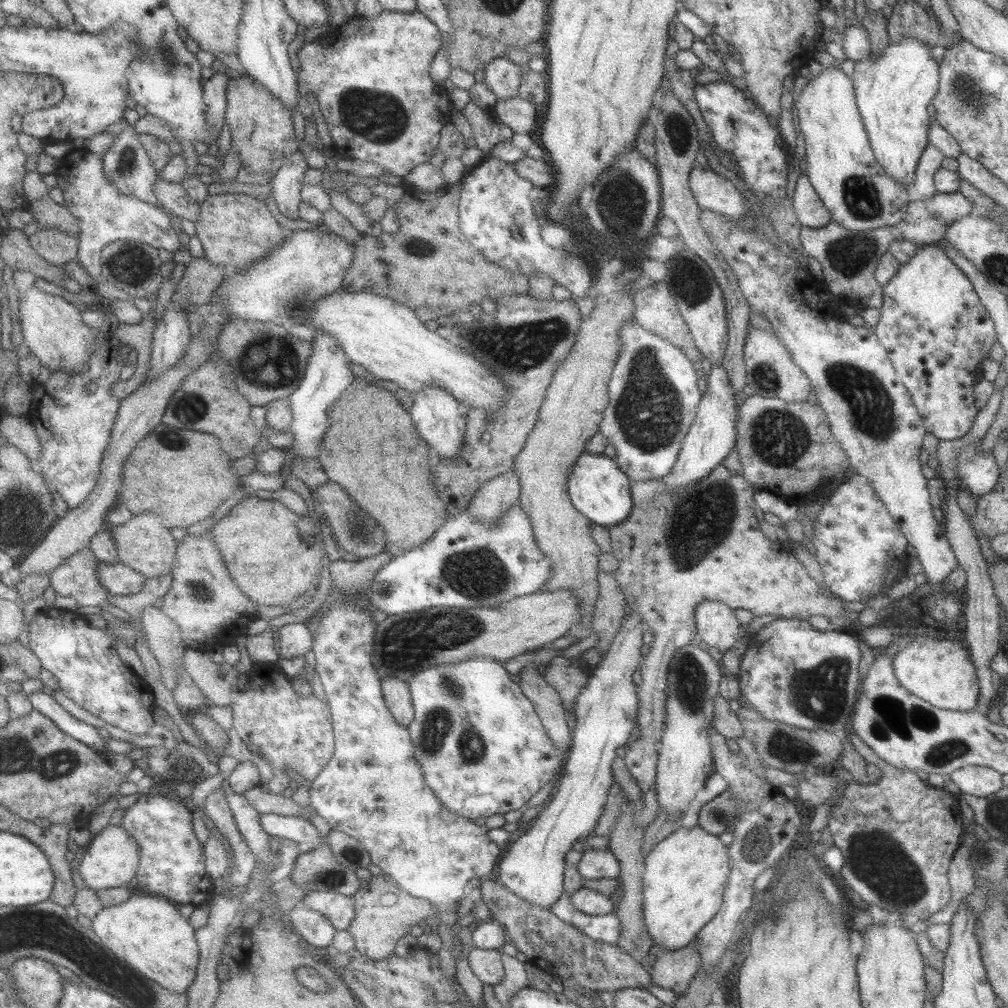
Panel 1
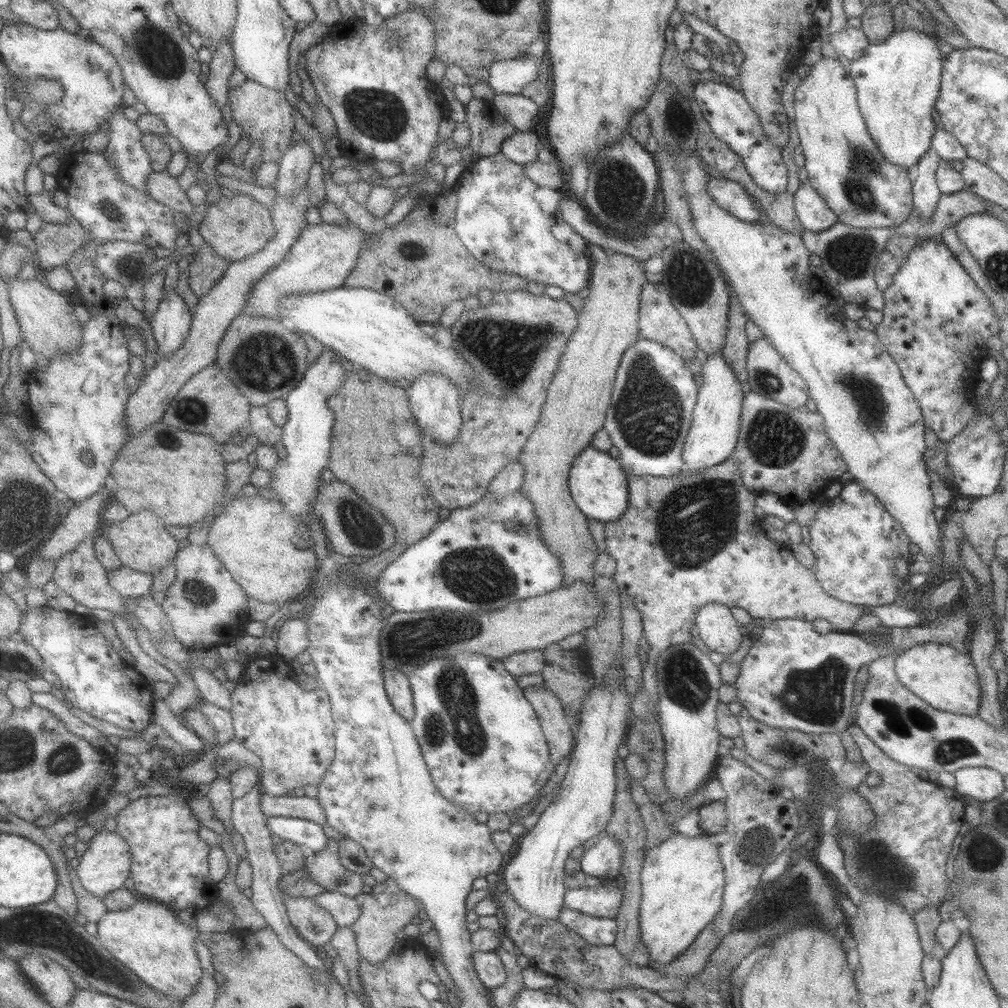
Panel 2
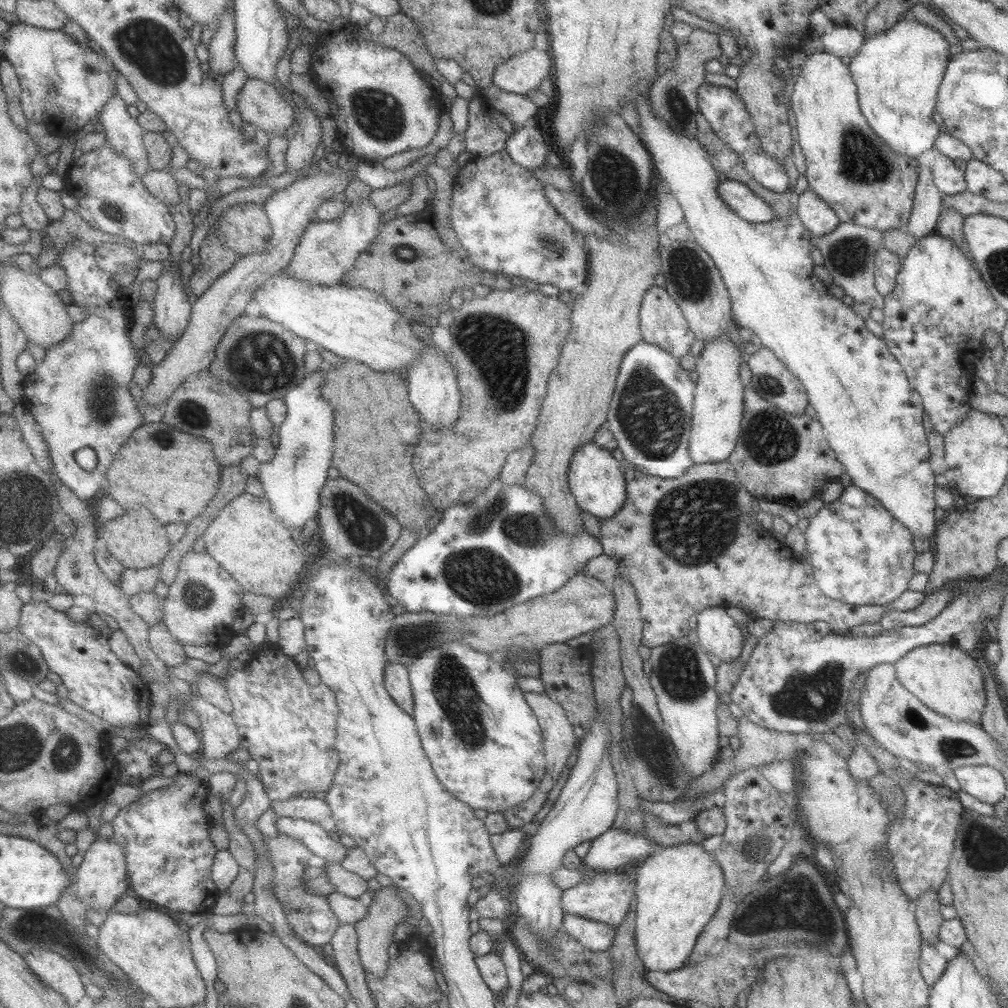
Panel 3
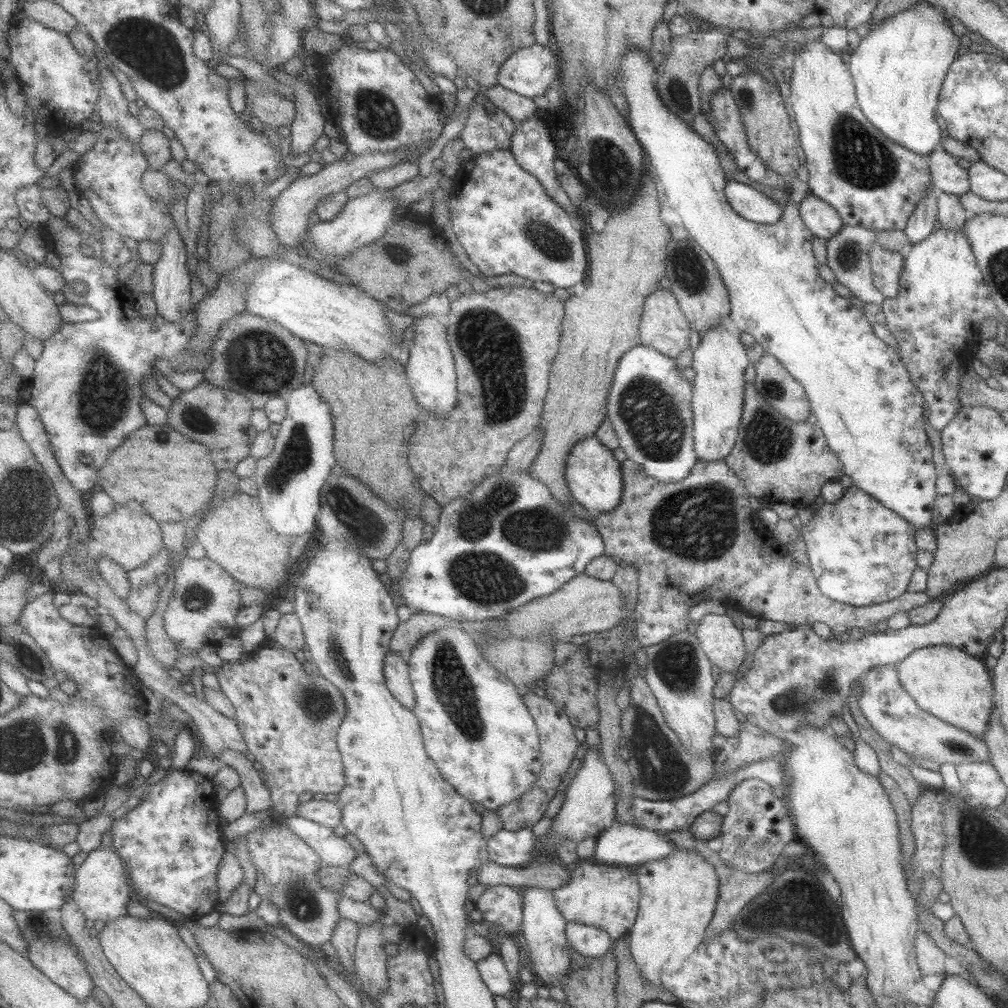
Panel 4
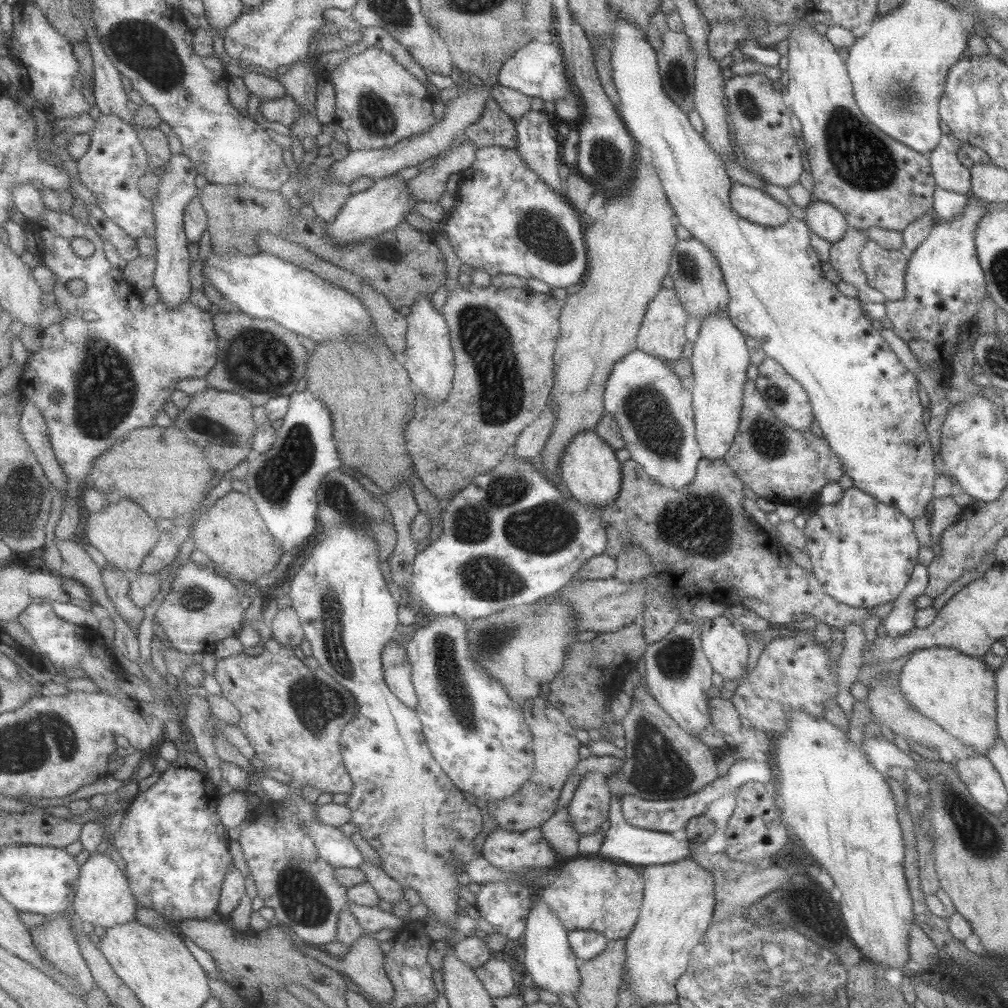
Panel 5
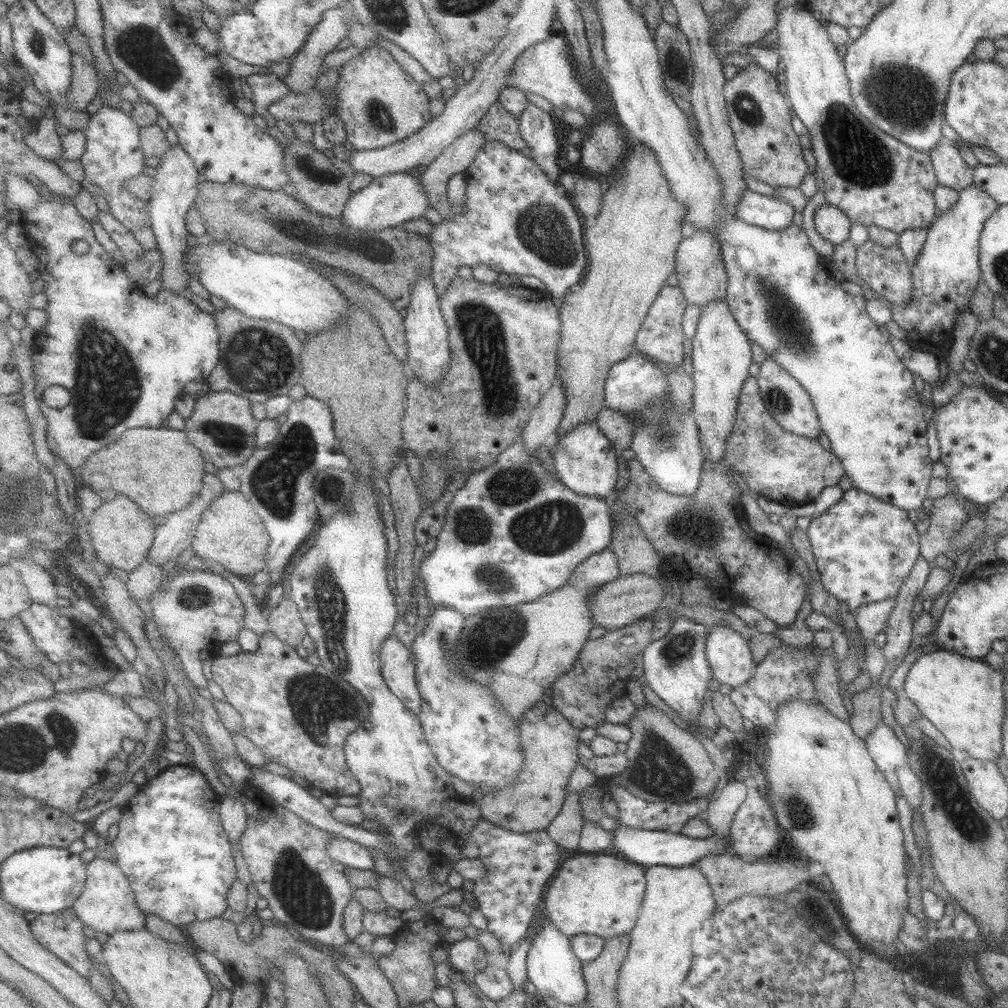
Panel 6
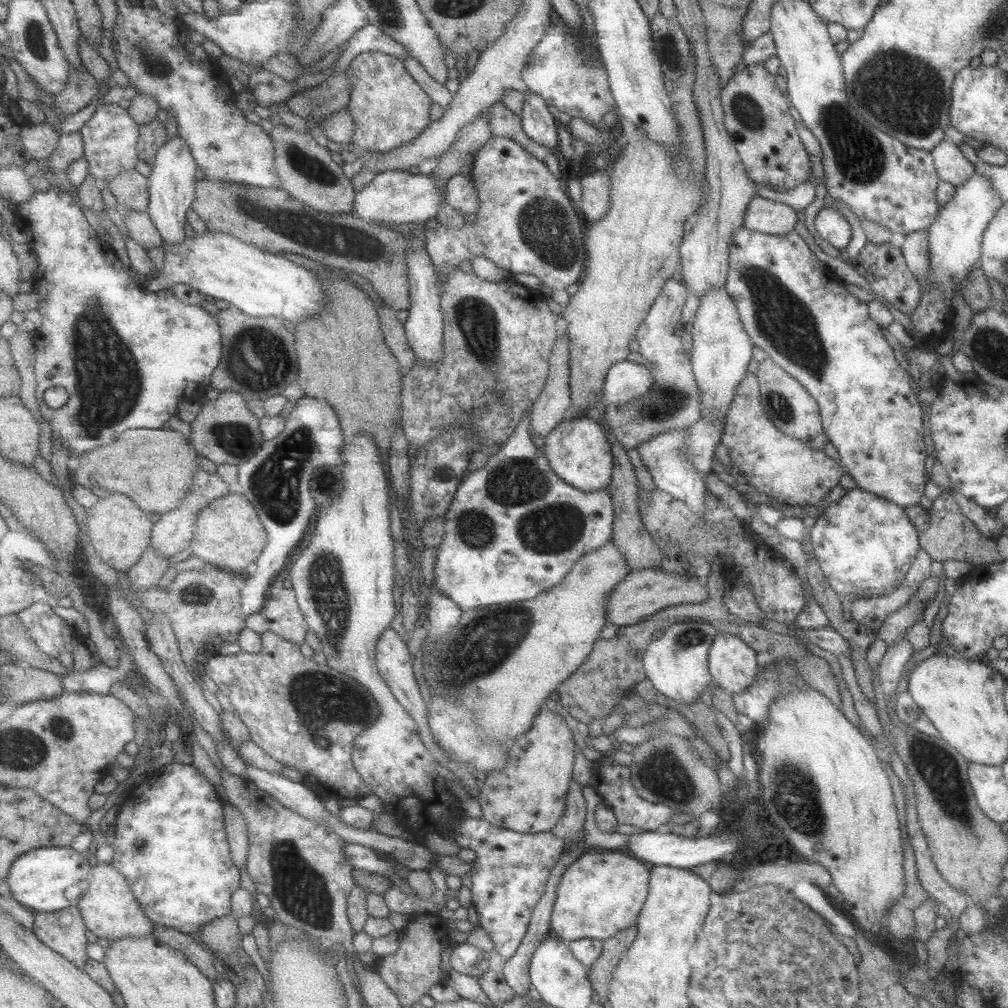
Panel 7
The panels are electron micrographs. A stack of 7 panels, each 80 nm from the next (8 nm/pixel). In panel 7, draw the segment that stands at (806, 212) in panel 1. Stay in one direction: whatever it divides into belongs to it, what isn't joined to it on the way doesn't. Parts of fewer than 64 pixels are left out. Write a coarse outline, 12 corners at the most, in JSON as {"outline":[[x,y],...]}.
{"outline":[[833,208],[815,216],[819,236],[843,250],[851,238],[847,220]]}

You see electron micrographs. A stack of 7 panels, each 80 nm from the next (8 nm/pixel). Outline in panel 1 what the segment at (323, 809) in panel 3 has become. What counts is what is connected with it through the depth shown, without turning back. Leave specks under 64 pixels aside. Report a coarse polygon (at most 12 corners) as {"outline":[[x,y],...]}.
{"outline":[[262,785],[238,796],[262,814],[299,817],[301,807],[281,793]]}

